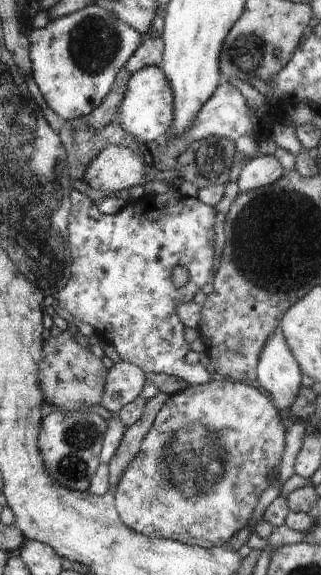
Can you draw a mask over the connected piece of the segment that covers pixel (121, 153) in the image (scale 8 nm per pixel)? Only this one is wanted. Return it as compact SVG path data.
M108 145L102 149L97 154L97 157L87 166L82 179L87 182L90 188L94 188L94 190L104 190L106 194L120 192L120 190L128 190L132 188L132 186L138 186L138 184L144 186L147 183L144 169L148 160L148 158L143 158L131 148Z

